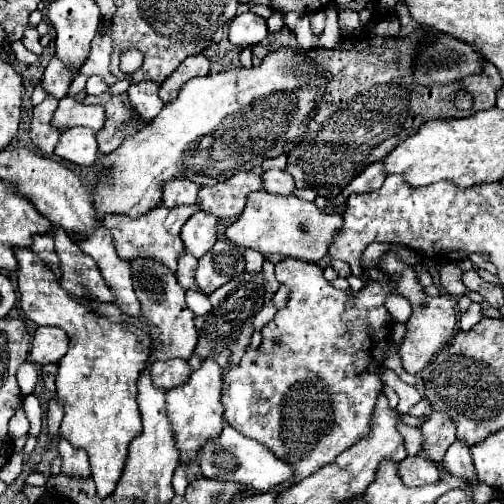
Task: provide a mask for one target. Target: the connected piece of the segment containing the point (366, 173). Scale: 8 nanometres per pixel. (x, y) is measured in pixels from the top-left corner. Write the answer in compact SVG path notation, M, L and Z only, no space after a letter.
M375 161L371 165L367 165L341 193L345 197L349 197L351 193L365 193L365 191L373 191L379 189L385 181L385 171L383 171L383 161Z

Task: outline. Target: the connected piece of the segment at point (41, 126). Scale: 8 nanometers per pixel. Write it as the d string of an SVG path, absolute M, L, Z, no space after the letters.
M47 95L47 99L39 105L35 105L33 109L33 119L31 119L31 131L29 131L29 137L31 141L47 155L53 153L55 145L57 145L57 139L61 135L61 129L53 127L51 119L53 119L53 113L55 113L55 107L57 107L59 99Z

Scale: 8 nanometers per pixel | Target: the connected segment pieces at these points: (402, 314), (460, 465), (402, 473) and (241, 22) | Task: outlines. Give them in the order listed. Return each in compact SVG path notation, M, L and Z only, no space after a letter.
M400 295L387 296L385 307L396 323L406 323L412 314L411 304Z
M457 439L445 453L445 459L443 459L443 467L447 471L451 471L453 475L459 475L459 477L475 477L475 471L473 471L473 463L471 463L471 453L469 453L469 445L463 441L463 439Z
M417 455L417 457L405 457L399 463L399 477L405 487L419 487L427 483L435 483L439 479L439 469L429 459Z
M251 11L237 15L229 27L229 41L241 47L251 47L251 45L261 43L265 35L267 35L265 19Z

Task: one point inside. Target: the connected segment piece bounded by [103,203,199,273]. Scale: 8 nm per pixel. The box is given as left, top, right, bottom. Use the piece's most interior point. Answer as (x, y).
(156, 235)

